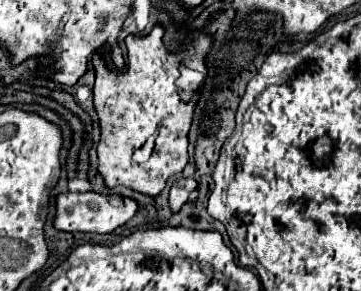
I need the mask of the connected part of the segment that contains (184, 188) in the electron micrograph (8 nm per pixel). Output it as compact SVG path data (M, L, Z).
M191 177L189 179L179 179L179 181L173 183L173 187L169 191L169 205L171 205L173 213L177 213L185 205L189 193L195 191L195 189L197 189L197 181L191 179Z

